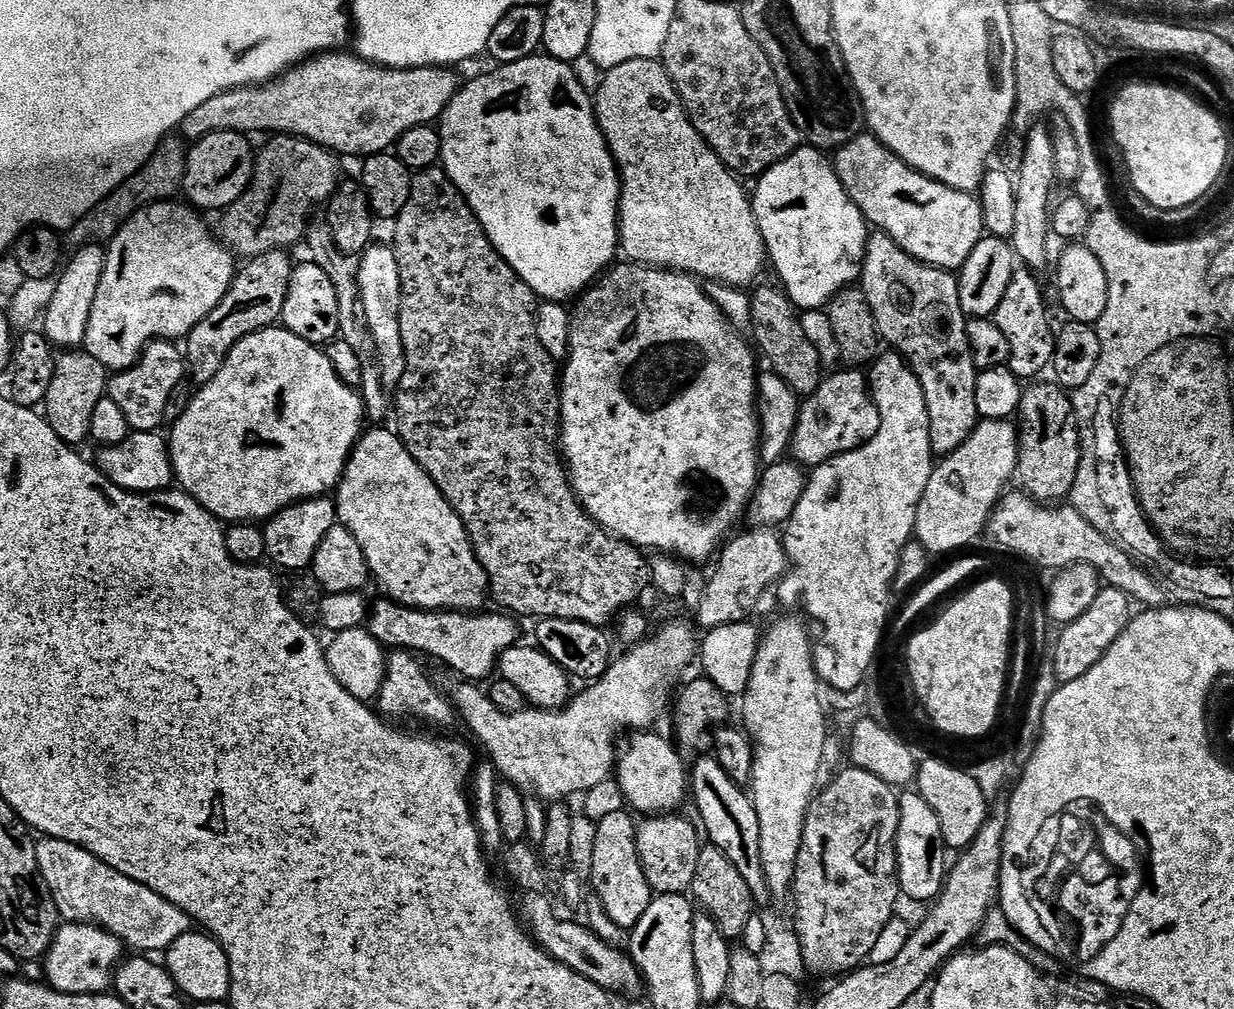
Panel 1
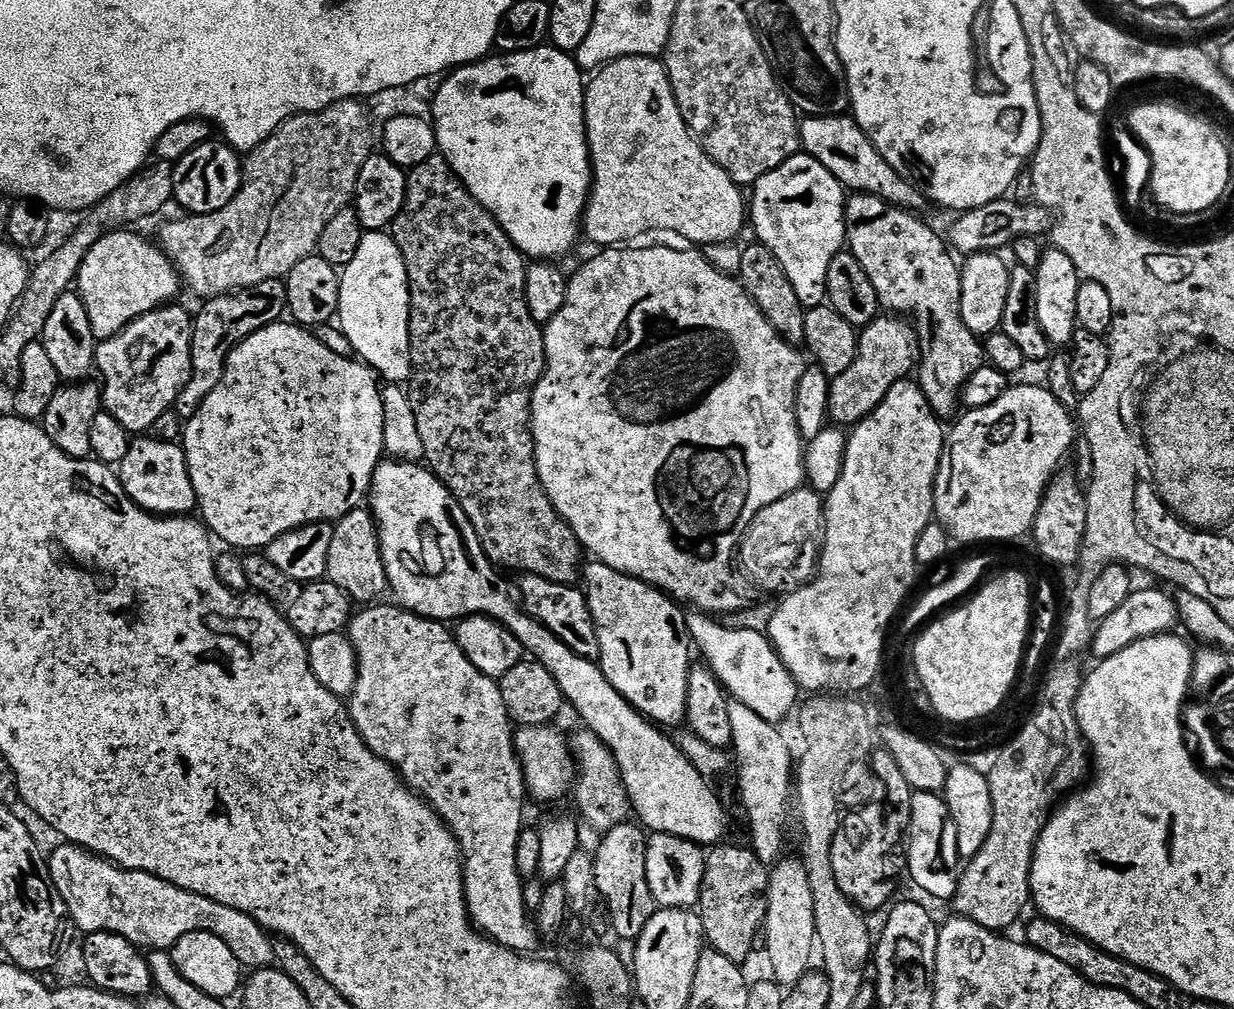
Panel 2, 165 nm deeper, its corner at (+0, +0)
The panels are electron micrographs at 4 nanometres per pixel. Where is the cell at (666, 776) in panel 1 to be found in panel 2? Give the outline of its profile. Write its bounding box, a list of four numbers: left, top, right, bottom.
[370,459,725,846]

